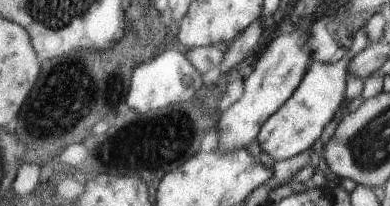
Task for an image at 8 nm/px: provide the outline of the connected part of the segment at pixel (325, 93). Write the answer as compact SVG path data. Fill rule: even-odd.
M365 24L358 27L358 31L354 35L354 47L352 47L354 51L350 55L343 55L334 64L316 62L304 74L292 97L262 127L261 133L257 137L257 143L262 153L269 154L276 161L284 161L284 159L304 153L306 149L310 149L318 139L323 137L326 127L330 125L338 107L342 105L342 99L347 95L349 61L358 52L374 43L367 38L364 27Z

